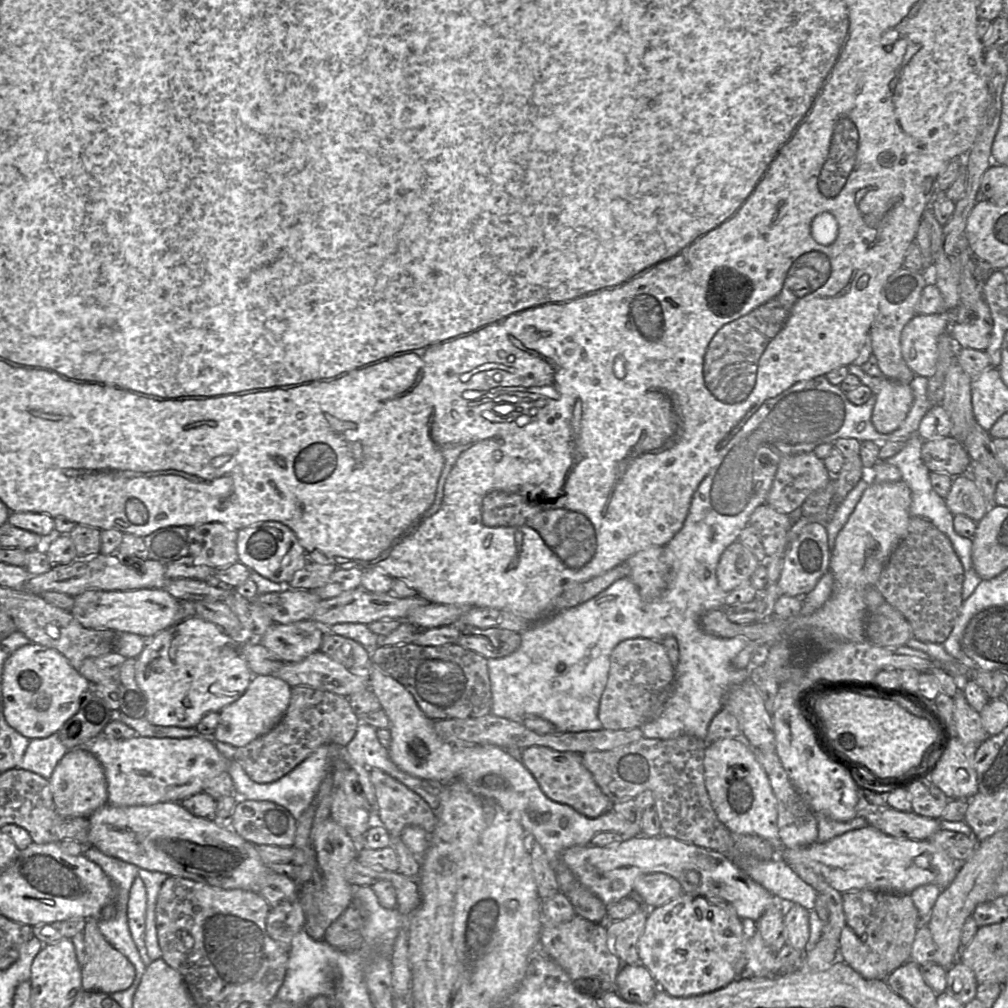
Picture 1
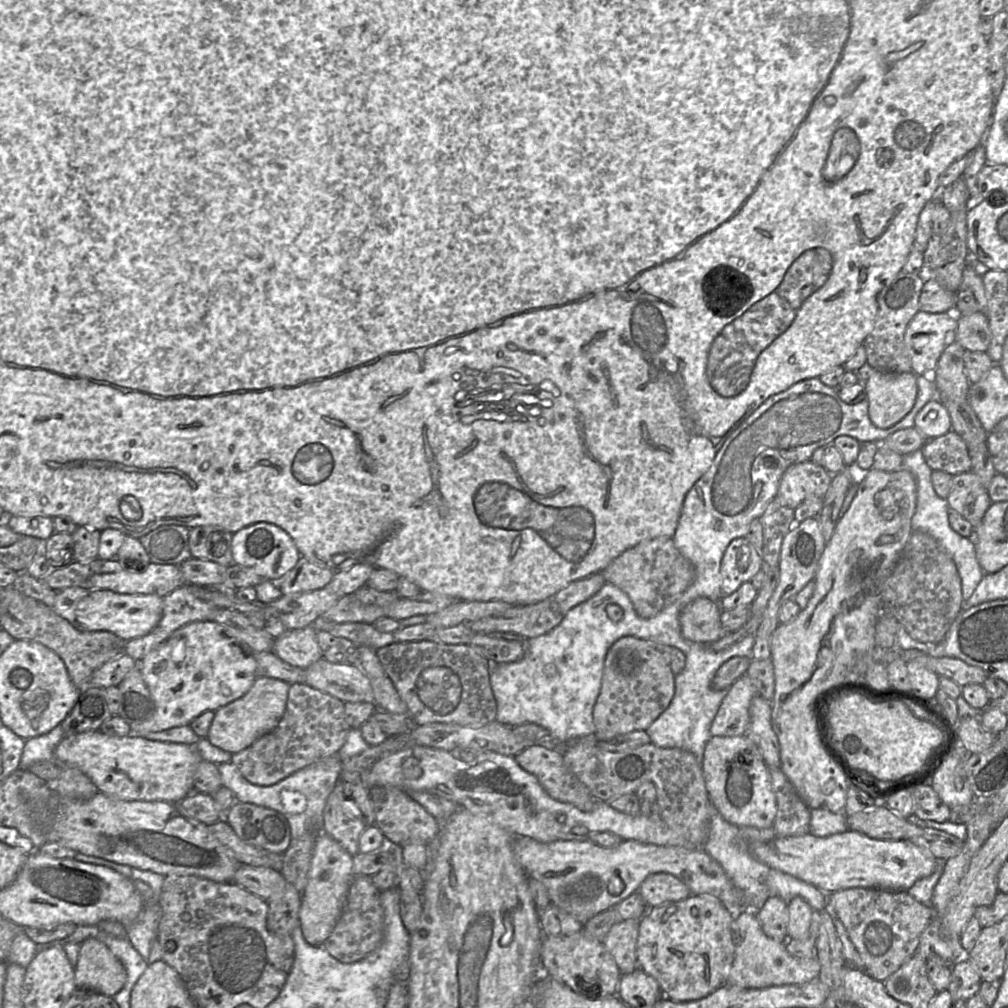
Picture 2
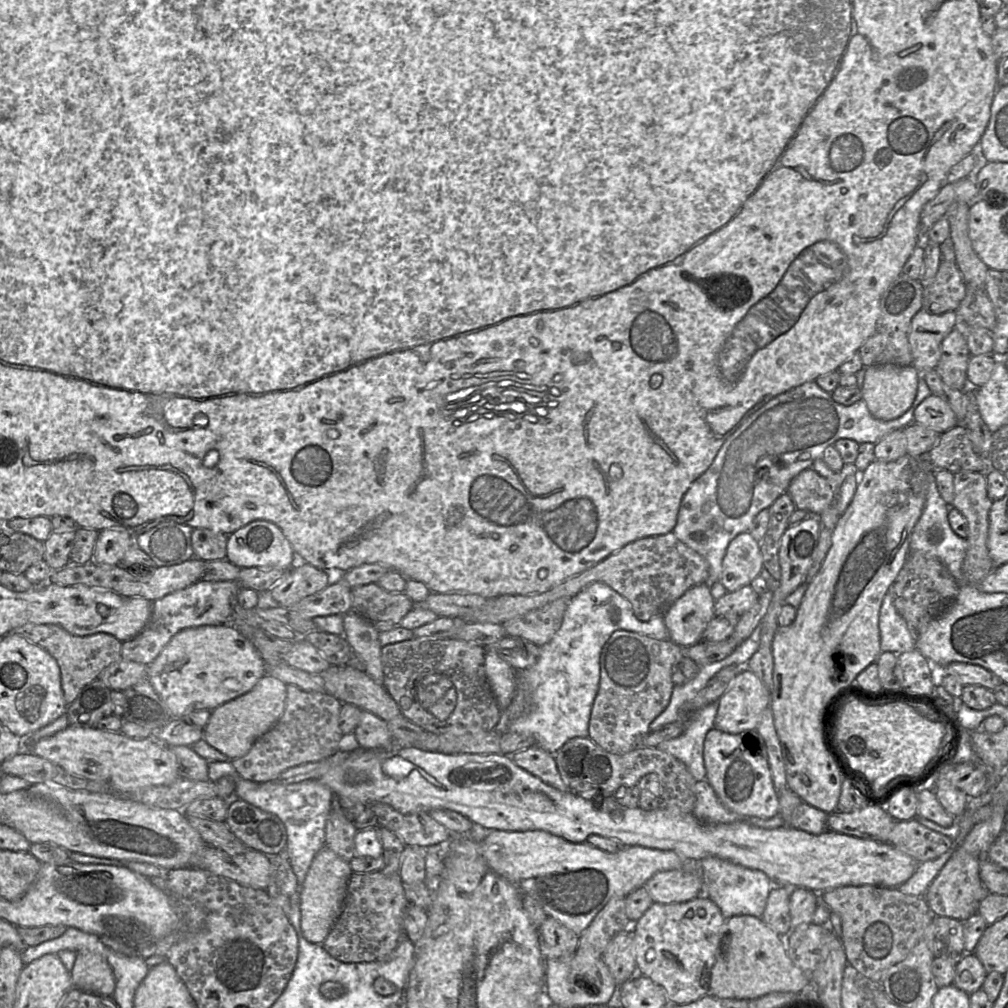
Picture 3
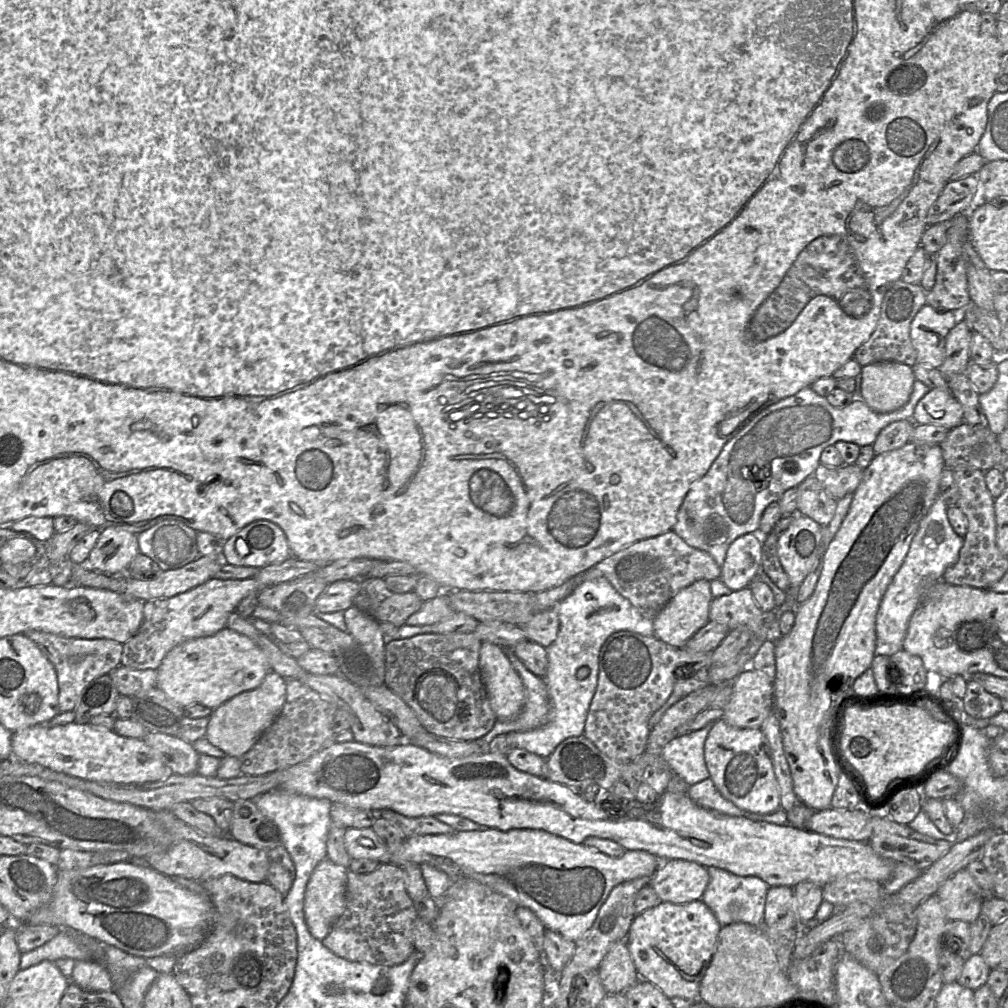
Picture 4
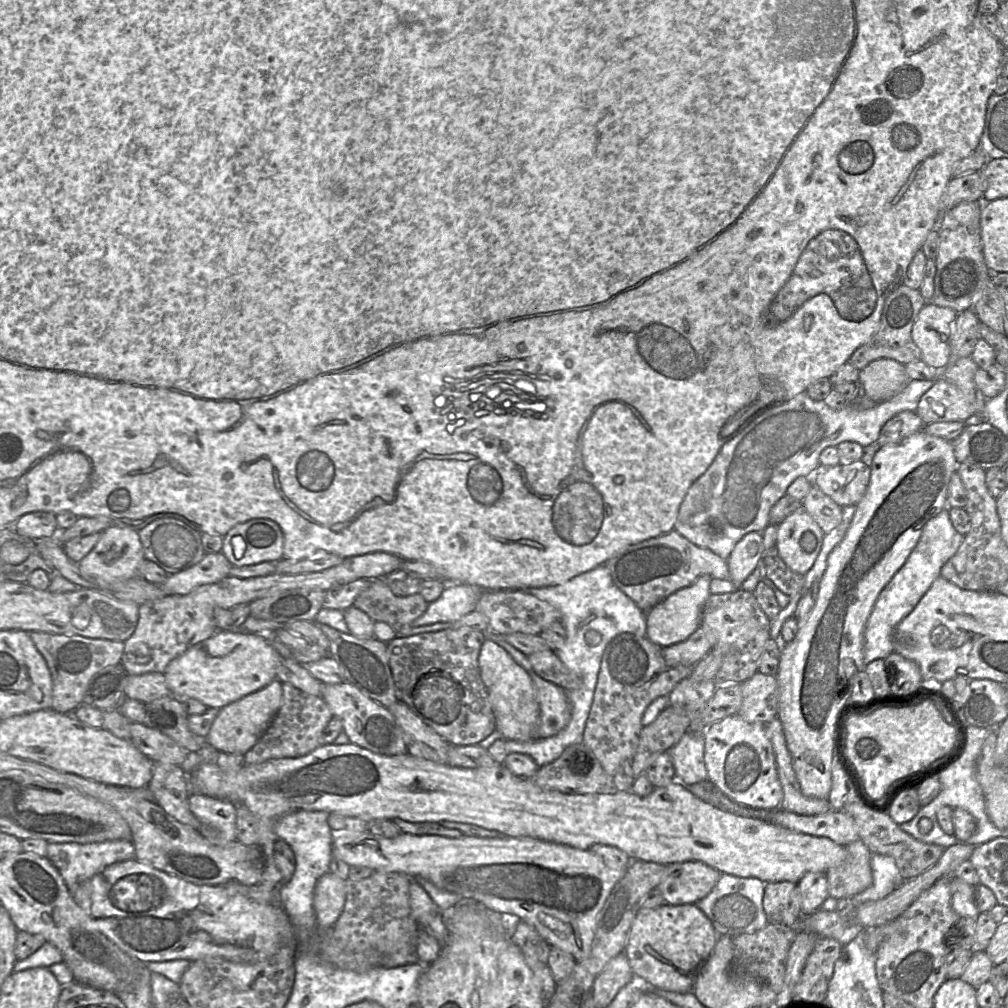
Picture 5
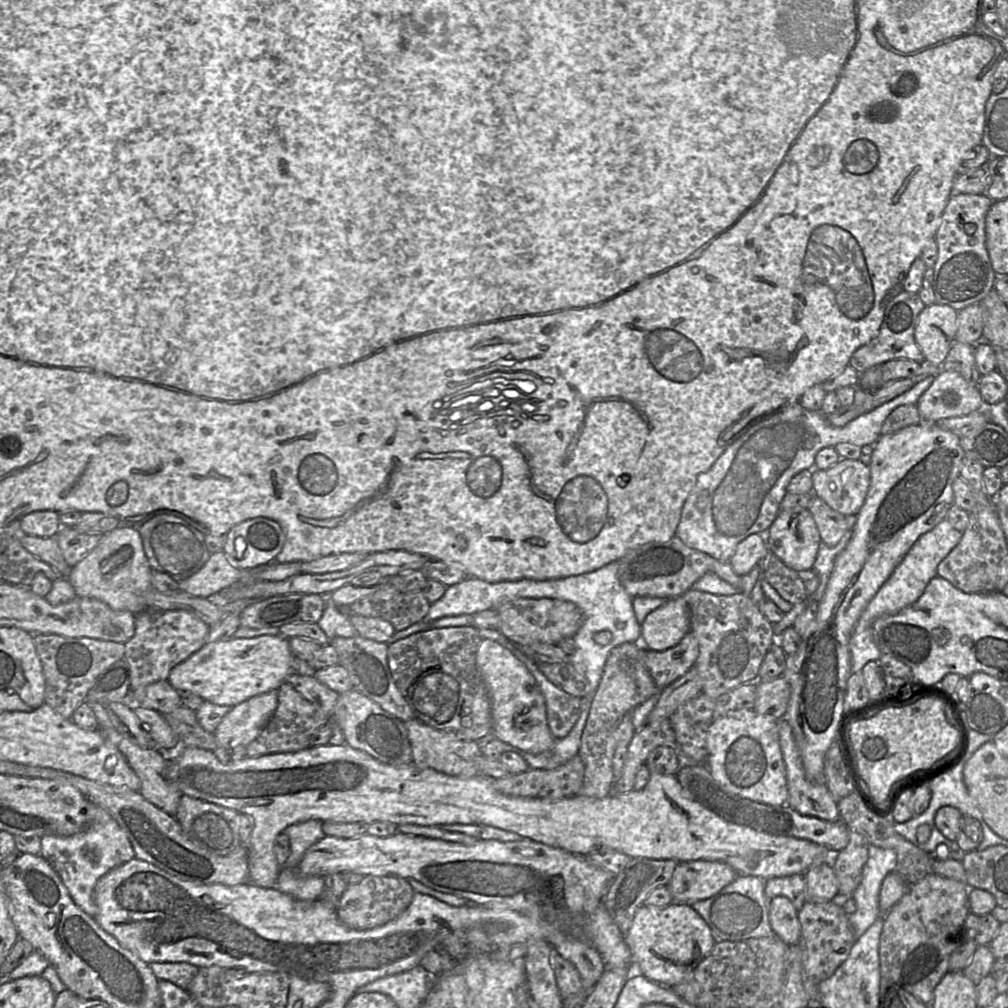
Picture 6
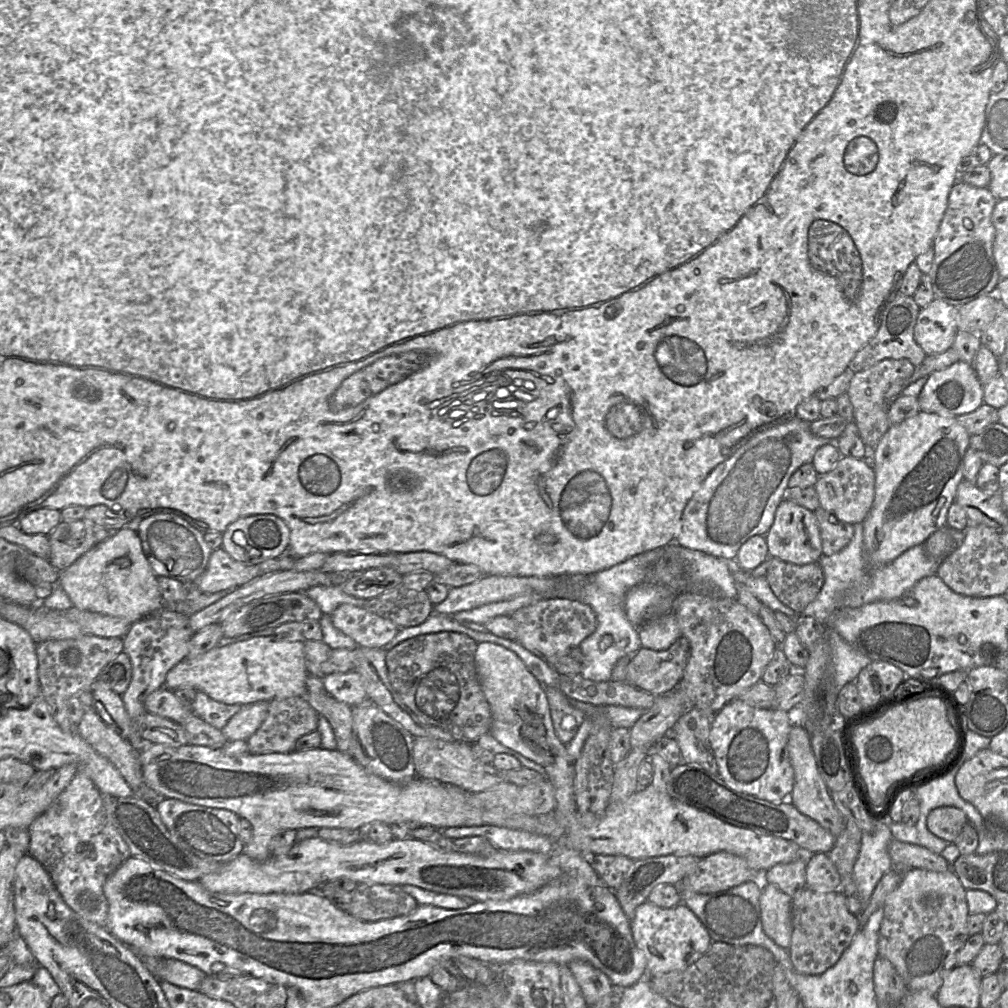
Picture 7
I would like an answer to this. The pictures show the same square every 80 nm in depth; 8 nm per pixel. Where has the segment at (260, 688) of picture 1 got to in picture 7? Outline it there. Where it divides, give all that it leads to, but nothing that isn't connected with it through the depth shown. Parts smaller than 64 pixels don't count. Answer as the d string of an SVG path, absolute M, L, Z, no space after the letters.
M267 701L242 706L241 710L221 729L228 742L247 741L265 720L268 706Z

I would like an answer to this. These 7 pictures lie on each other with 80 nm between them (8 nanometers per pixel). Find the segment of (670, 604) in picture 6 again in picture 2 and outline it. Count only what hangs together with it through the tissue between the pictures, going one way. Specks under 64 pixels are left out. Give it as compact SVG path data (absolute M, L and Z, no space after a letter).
M699 597L686 605L679 621L684 638L700 643L711 643L725 637L728 632L721 624L719 602Z

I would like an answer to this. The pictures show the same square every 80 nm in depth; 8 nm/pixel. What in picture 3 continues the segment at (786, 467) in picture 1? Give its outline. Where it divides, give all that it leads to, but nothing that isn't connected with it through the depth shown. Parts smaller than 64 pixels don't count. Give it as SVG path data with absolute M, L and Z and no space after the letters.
M812 468L800 472L787 489L796 509L806 510L818 517L836 500L836 491Z

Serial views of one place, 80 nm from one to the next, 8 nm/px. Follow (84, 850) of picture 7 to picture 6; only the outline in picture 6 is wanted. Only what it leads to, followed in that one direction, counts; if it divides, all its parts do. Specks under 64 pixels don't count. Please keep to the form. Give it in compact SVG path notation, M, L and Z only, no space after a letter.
M95 806L91 824L82 832L67 836L47 835L41 837L42 856L59 875L74 903L89 916L97 914L94 887L97 881L111 869L135 857L131 843L124 830L103 808Z

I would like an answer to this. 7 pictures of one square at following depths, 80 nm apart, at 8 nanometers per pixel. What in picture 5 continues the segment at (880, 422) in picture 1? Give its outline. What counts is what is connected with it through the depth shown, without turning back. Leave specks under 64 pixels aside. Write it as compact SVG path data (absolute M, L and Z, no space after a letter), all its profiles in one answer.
M893 359L875 360L859 373L863 396L875 403L898 395L909 381L905 365Z

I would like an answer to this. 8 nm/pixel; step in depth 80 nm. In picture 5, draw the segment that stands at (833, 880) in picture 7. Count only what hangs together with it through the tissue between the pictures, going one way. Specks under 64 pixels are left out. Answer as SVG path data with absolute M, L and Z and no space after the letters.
M825 872L806 873L798 882L801 894L801 915L809 916L821 908L829 896Z

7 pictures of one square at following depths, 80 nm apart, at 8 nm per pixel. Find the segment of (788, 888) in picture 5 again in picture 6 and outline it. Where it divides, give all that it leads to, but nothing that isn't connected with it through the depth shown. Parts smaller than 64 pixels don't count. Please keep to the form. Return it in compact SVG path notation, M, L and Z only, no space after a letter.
M804 874L785 877L772 877L764 880L764 893L767 904L777 896L788 898L798 911L807 901L806 880Z

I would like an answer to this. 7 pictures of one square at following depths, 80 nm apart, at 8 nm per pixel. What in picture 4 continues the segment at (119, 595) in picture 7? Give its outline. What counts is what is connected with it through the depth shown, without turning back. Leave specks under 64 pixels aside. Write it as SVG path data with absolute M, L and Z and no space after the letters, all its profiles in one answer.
M105 527L100 530L100 536L93 547L88 560L87 566L106 574L125 574L133 560L140 553L138 547L137 535L126 530Z

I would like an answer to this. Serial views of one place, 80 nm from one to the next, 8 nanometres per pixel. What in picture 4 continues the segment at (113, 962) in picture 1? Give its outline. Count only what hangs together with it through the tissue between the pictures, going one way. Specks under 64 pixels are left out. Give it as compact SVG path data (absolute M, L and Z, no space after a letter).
M94 959L76 961L69 979L87 991L105 992L114 990L114 983L109 970L104 963Z

